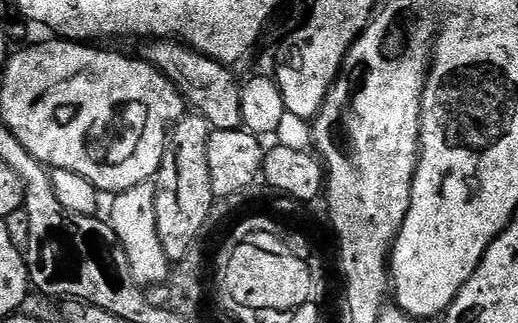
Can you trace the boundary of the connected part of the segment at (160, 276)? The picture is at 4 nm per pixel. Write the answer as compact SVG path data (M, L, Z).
M155 182L134 185L113 198L116 200L112 203L110 216L114 233L124 246L130 273L134 273L134 281L138 281L145 289L158 283L167 283L170 274L170 261L166 257L166 249L162 249L162 241L158 239L158 221L154 217L155 196Z

